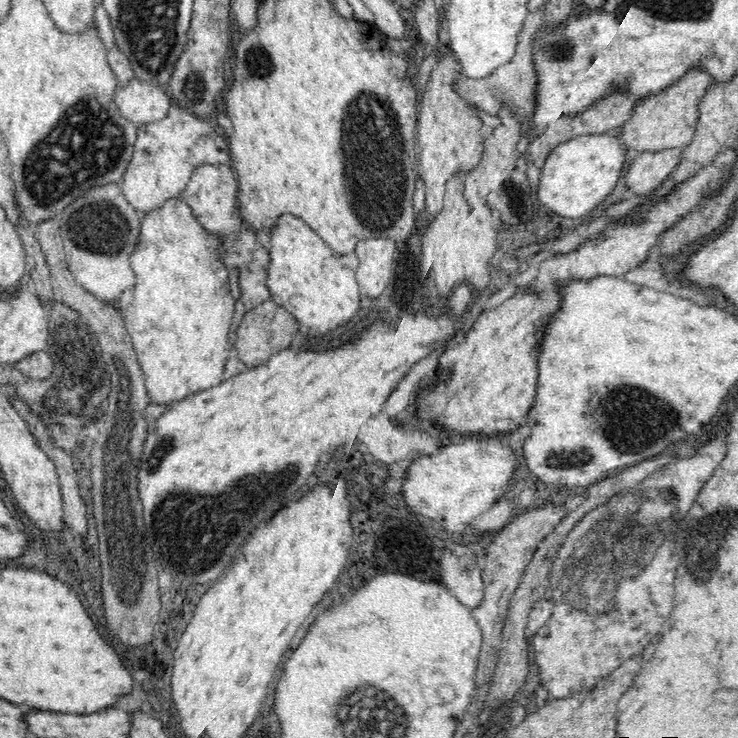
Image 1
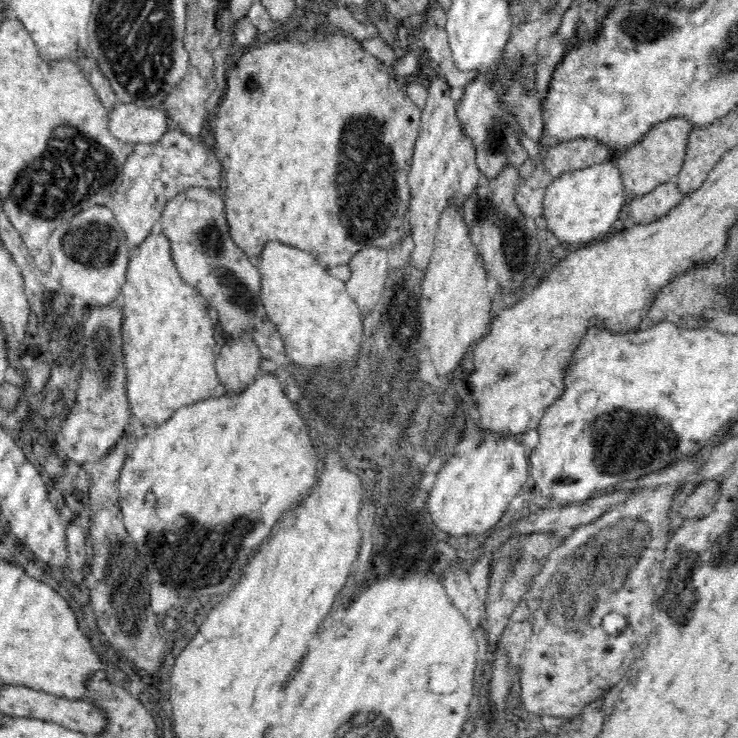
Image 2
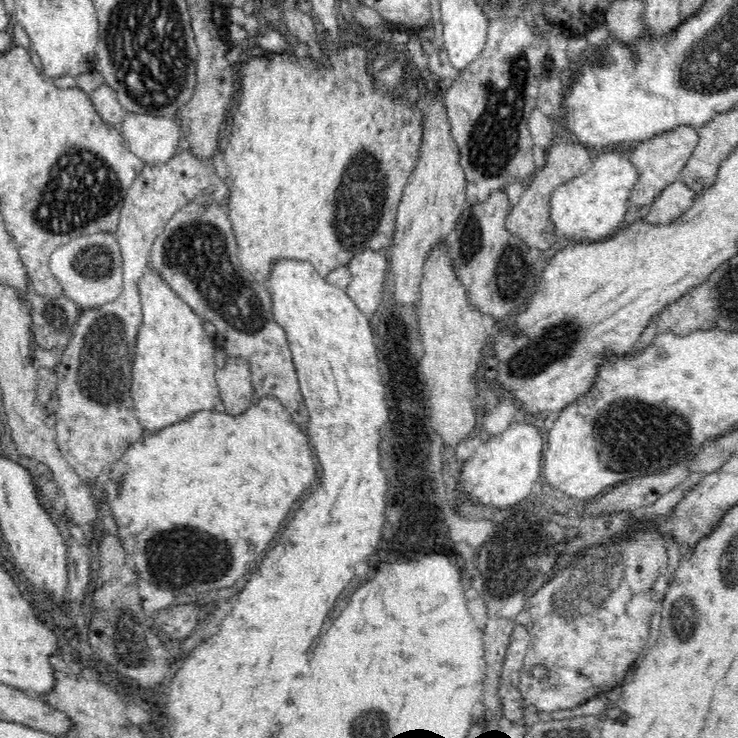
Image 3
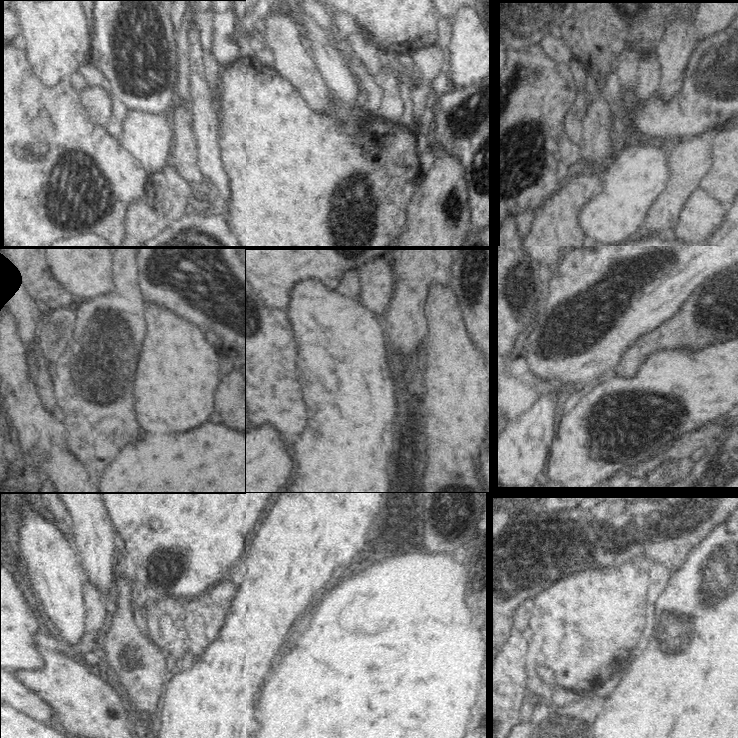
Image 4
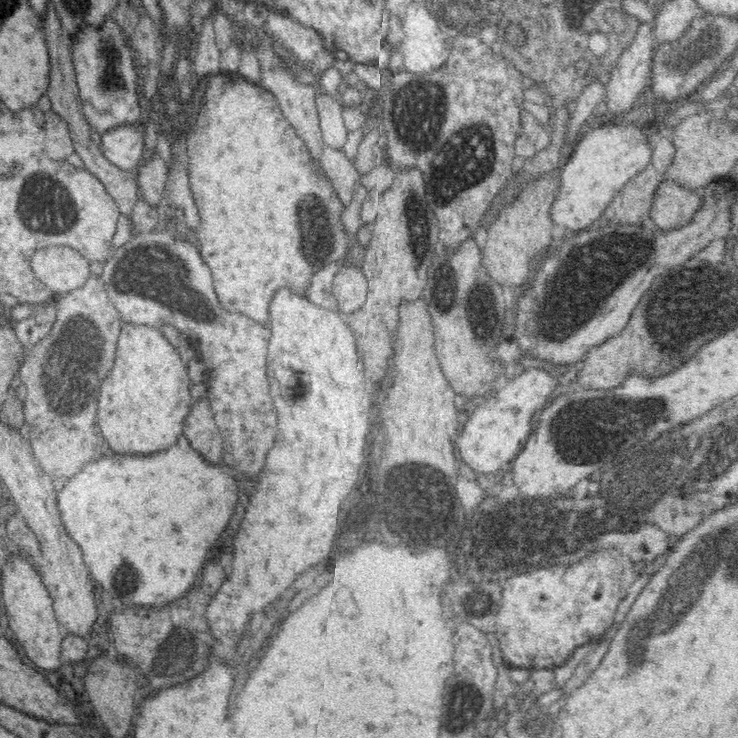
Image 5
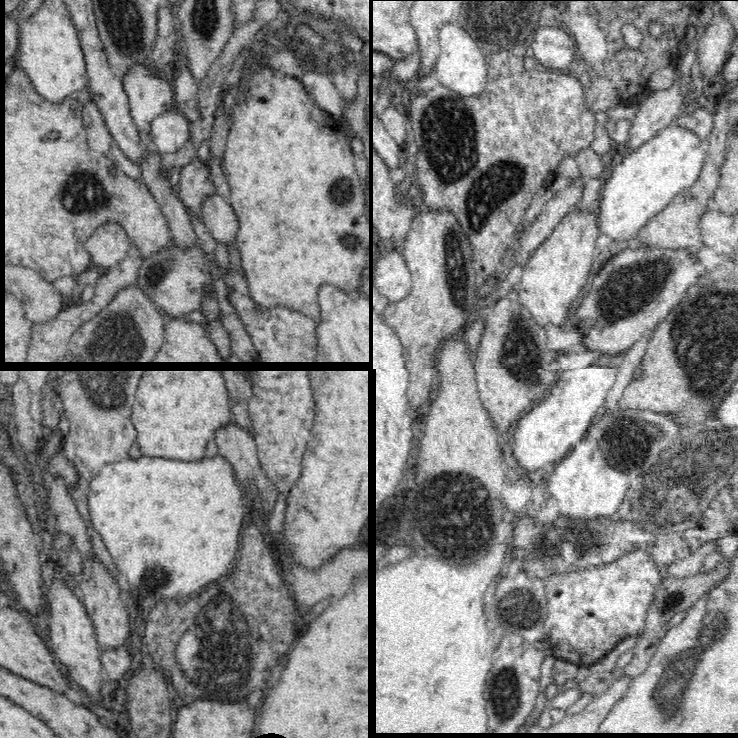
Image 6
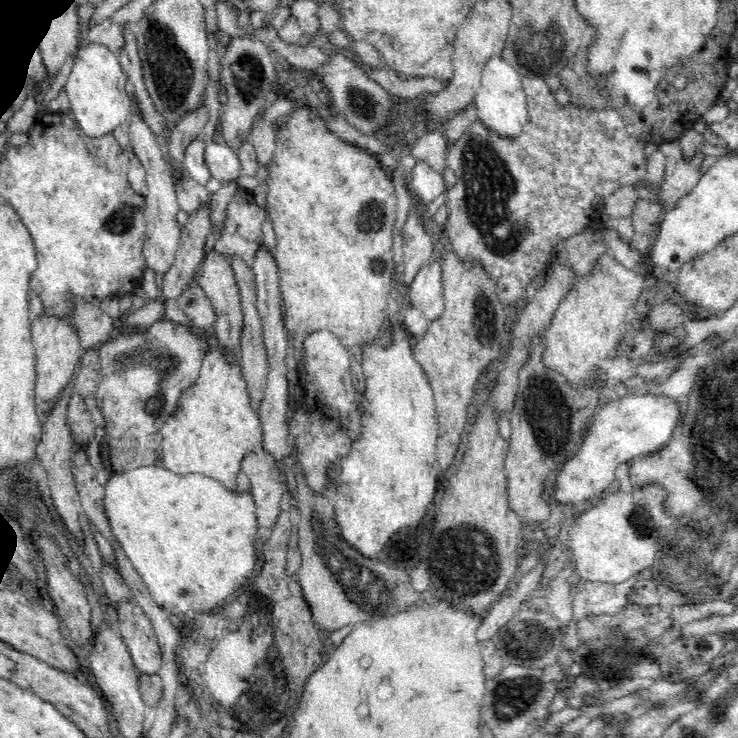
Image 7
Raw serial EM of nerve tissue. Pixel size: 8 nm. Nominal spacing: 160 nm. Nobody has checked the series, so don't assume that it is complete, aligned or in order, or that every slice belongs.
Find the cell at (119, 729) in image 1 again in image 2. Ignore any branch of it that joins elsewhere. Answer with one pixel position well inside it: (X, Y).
(17, 701)

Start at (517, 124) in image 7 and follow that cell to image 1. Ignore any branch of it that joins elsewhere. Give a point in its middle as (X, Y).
(485, 18)

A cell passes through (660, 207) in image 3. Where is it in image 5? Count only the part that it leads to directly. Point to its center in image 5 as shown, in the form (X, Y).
(673, 207)

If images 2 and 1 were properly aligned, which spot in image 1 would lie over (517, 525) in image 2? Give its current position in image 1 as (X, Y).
(524, 515)

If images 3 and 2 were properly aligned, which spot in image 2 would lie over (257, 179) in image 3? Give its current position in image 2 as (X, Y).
(255, 174)

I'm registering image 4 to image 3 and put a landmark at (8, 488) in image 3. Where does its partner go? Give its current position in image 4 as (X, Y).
(14, 485)

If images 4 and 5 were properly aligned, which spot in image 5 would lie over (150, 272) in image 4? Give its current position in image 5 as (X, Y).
(120, 272)

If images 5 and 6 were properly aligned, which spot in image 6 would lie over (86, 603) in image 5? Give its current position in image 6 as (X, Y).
(119, 597)

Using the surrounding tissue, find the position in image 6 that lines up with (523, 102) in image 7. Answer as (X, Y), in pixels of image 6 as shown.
(482, 75)

